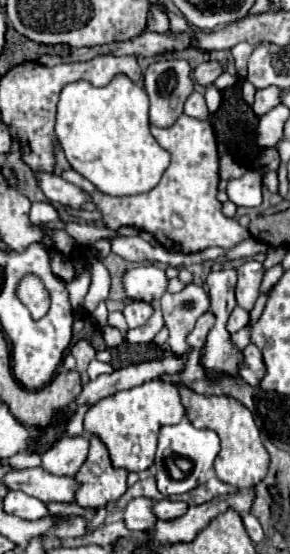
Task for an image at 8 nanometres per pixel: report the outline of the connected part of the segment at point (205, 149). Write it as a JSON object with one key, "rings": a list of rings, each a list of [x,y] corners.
{"rings":[[[181,114],[171,128],[151,126],[151,134],[171,154],[171,166],[165,170],[161,182],[153,190],[135,196],[115,198],[97,192],[93,184],[89,184],[89,180],[79,176],[75,170],[63,172],[63,178],[77,184],[97,200],[97,208],[103,212],[103,222],[107,228],[135,226],[139,230],[147,230],[157,238],[161,246],[173,252],[191,254],[201,252],[209,246],[231,250],[239,242],[247,240],[251,236],[249,230],[239,226],[237,220],[225,218],[221,212],[221,202],[217,202],[219,156],[211,124]]]}

